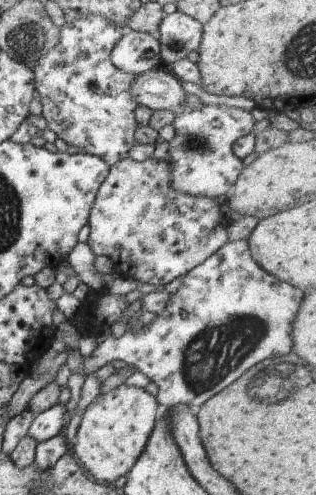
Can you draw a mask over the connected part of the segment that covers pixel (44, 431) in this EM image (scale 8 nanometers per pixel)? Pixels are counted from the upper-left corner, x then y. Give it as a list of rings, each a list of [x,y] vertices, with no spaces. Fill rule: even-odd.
[[[61,402],[35,416],[28,434],[38,443],[49,440],[54,436],[64,434],[68,421],[67,404]]]

